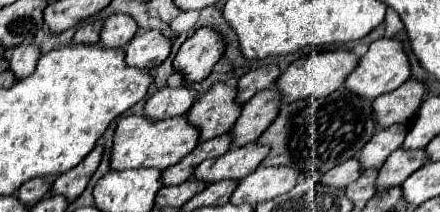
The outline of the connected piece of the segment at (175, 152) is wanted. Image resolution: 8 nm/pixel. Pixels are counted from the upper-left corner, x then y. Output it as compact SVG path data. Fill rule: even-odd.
M123 117L119 119L115 133L113 133L113 147L109 153L109 167L113 171L125 171L125 169L167 169L175 165L183 155L191 153L197 145L197 129L193 129L187 119L171 117L167 121L149 121L145 117Z

